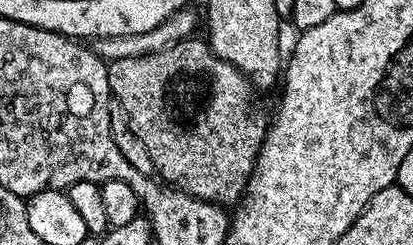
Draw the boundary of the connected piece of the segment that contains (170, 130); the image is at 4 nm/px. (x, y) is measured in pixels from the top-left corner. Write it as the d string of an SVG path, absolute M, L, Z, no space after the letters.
M199 36L185 38L174 46L166 46L161 52L109 62L107 75L112 99L125 112L133 136L137 136L145 152L149 152L155 174L164 183L224 208L242 199L249 176L255 171L255 161L267 138L269 125L268 115L263 115L262 108L251 103L251 79L233 68L233 64L216 56Z

